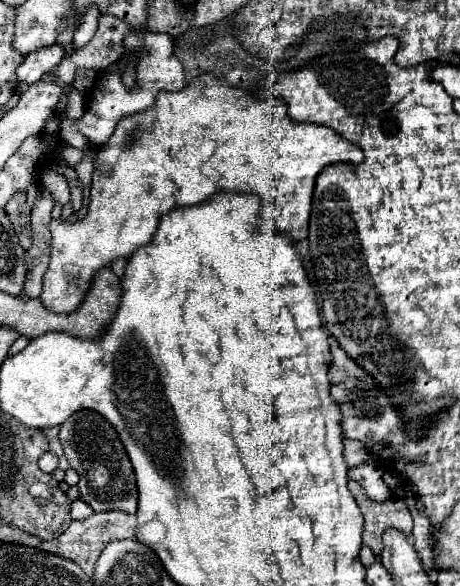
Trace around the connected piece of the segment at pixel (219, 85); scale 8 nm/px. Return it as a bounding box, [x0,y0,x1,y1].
[40,74,362,312]

